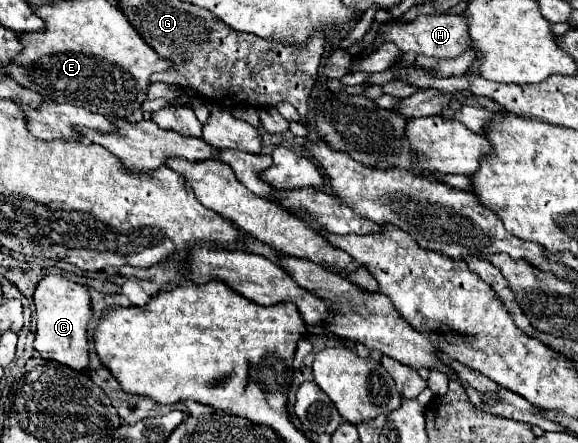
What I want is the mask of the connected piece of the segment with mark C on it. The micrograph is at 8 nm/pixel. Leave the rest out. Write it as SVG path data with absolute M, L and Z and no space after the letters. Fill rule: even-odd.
M46 275L34 291L36 339L34 349L44 357L72 369L88 367L88 321L92 317L88 289L64 275Z

